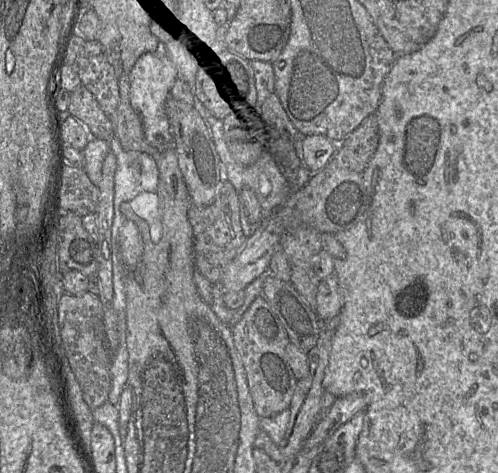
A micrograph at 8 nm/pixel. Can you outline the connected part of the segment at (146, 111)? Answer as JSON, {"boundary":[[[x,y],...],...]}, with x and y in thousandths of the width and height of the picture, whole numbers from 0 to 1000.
{"boundary":[[[323,108],[297,110],[281,118],[259,159],[261,220],[283,247],[293,298],[319,321],[347,311],[347,290],[331,239],[331,218],[341,207],[341,188],[353,167],[355,150],[349,135]]]}

